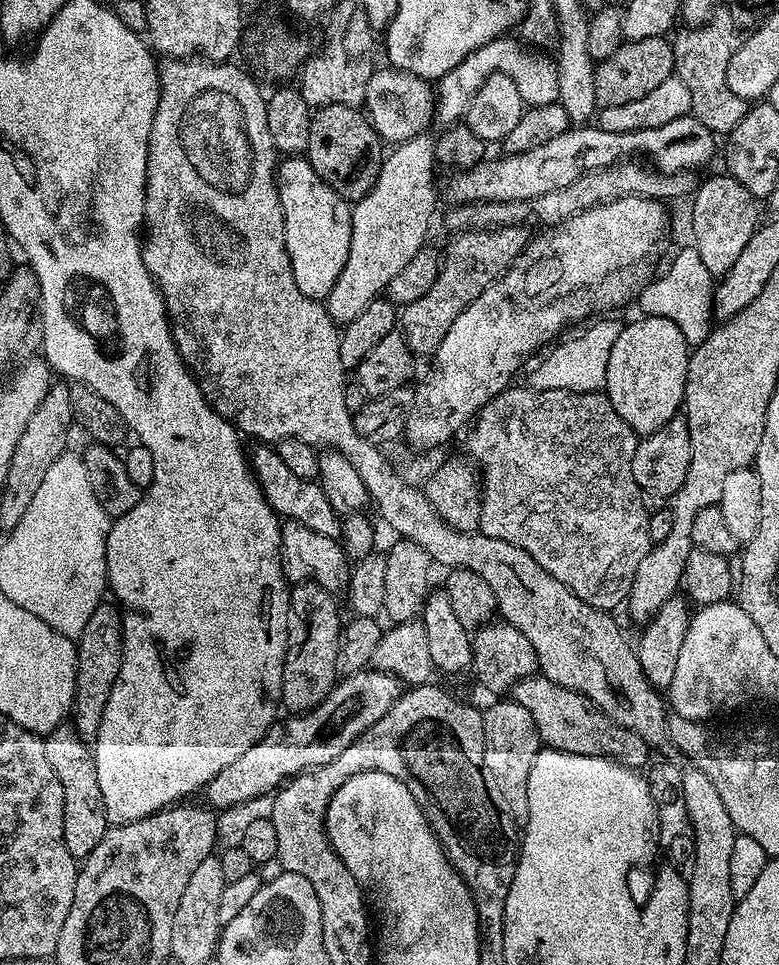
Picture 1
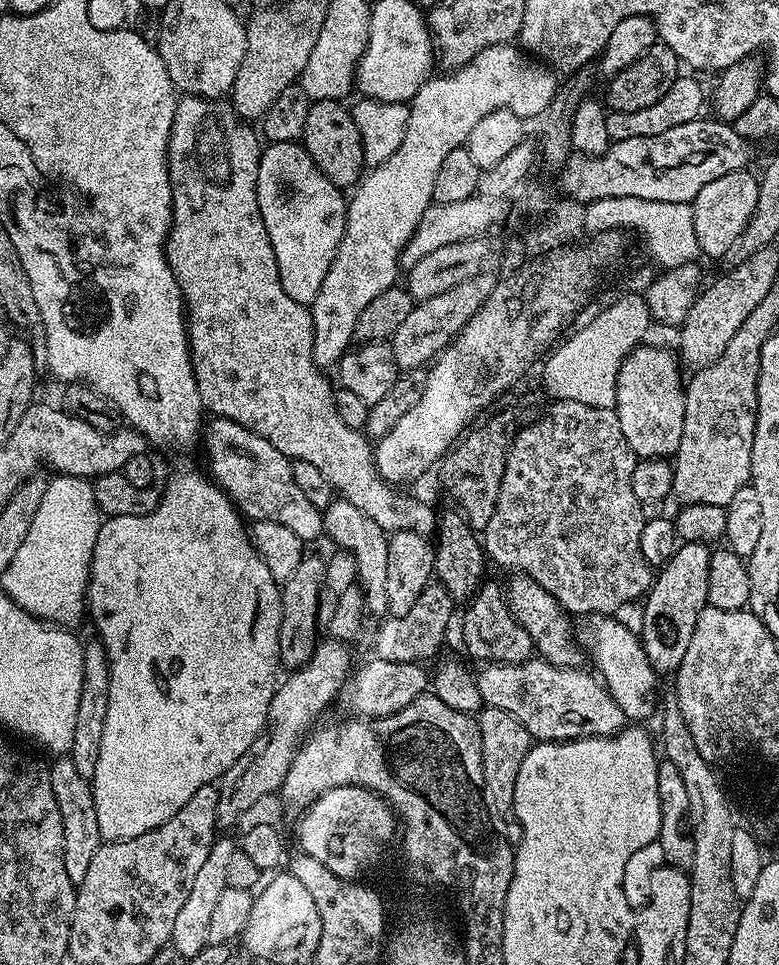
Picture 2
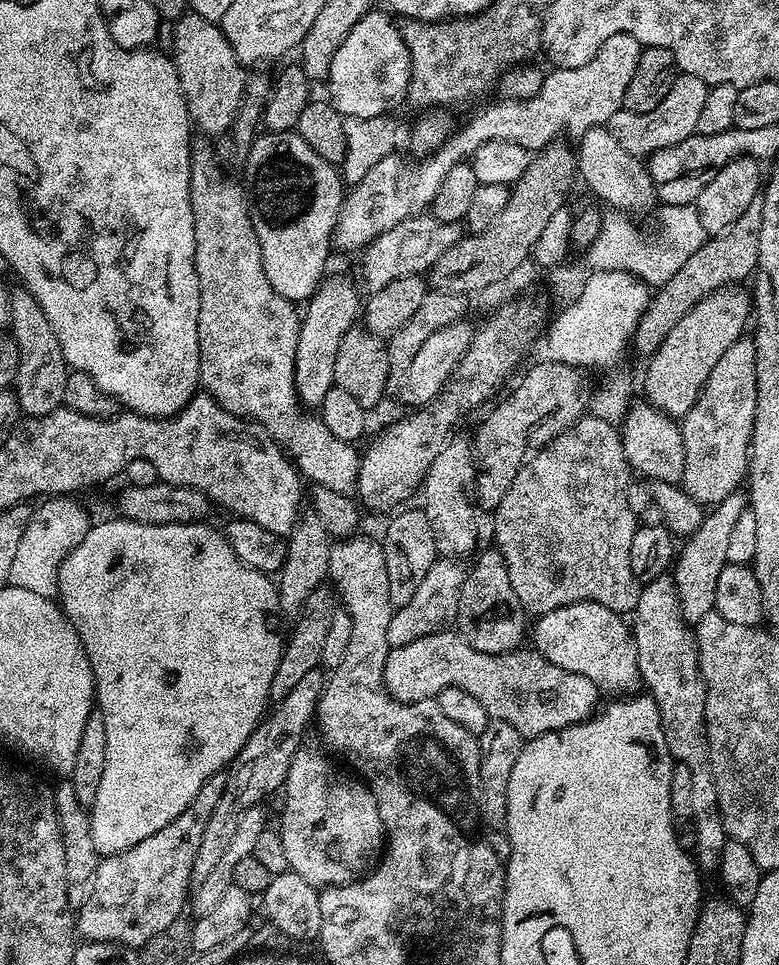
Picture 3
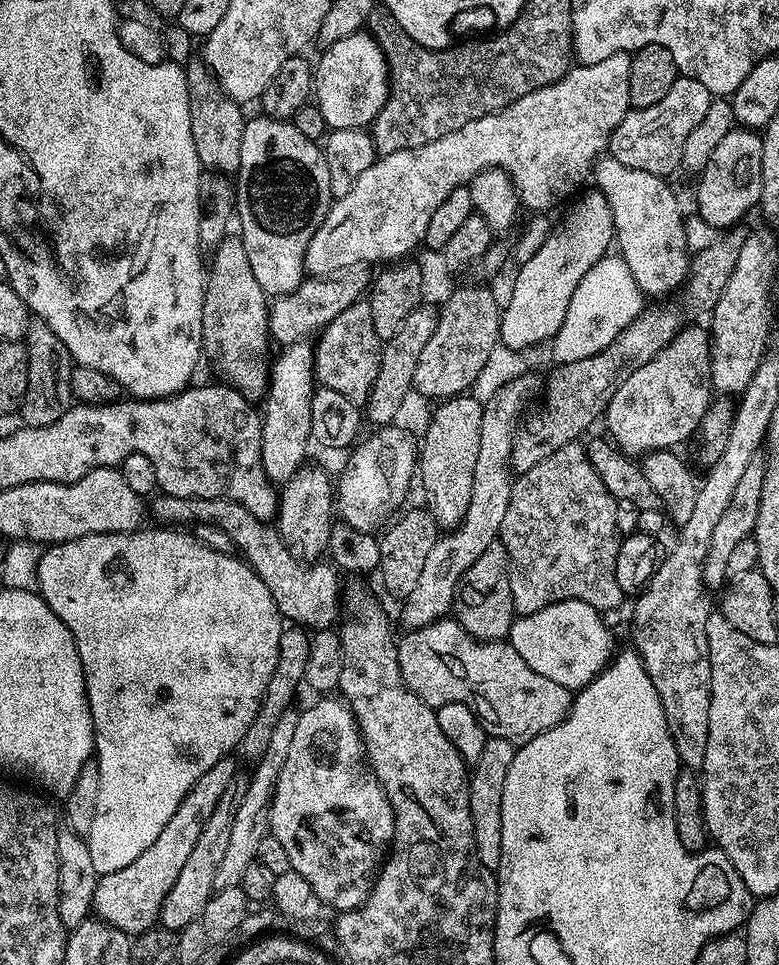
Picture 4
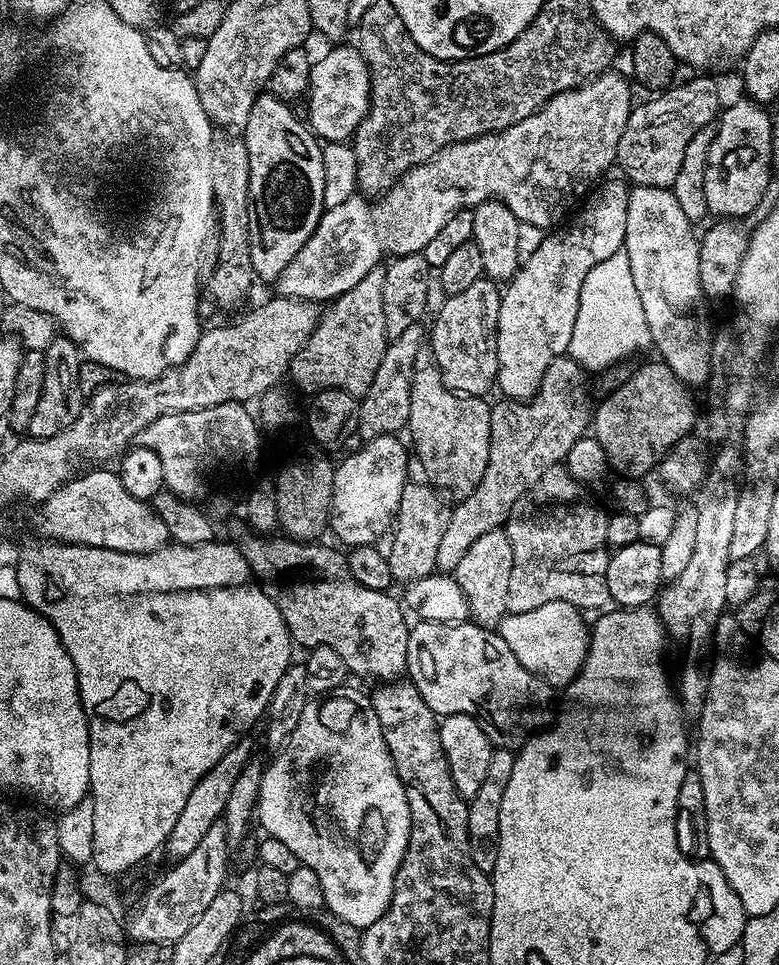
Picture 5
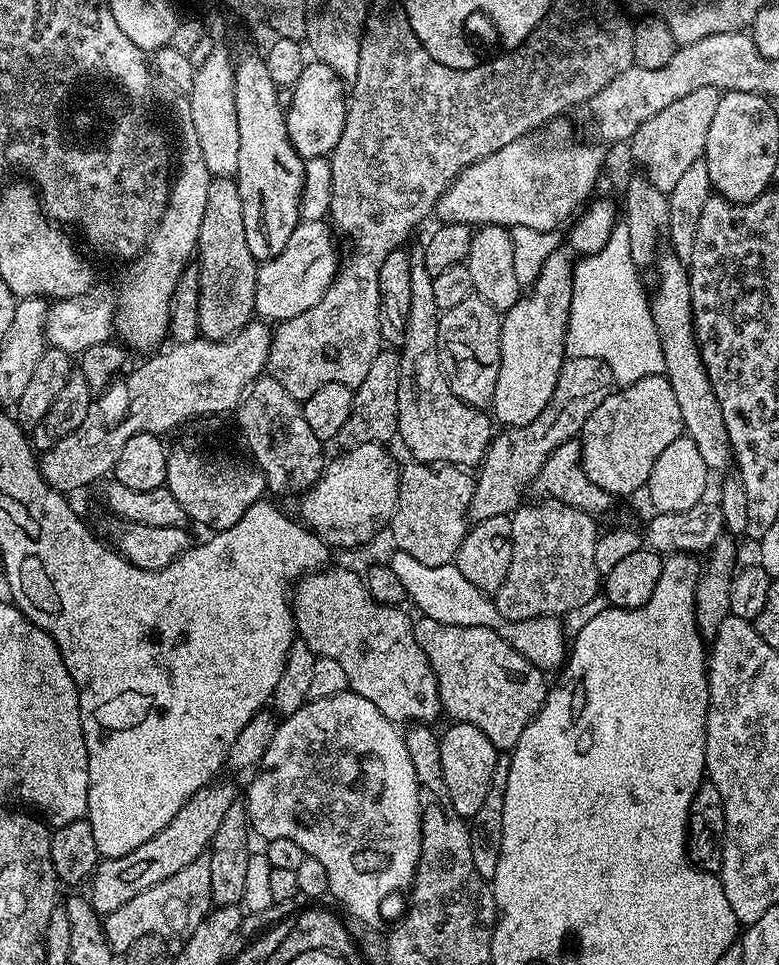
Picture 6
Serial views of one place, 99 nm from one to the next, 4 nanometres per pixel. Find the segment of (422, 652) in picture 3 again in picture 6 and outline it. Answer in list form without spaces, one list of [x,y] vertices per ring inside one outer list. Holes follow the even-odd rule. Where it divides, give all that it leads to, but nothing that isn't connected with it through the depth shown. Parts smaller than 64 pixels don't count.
[[[420,616],[414,627],[416,641],[422,646],[440,687],[441,709],[445,713],[449,712],[453,721],[478,726],[478,730],[482,730],[482,734],[490,738],[496,749],[515,748],[516,743],[522,738],[522,730],[526,730],[526,726],[540,713],[546,702],[550,684],[549,681],[544,681],[545,673],[489,628],[450,626],[429,616]]]

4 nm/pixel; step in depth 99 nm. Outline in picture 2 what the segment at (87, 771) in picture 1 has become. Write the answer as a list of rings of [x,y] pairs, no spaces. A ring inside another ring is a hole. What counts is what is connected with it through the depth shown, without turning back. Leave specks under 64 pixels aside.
[[[56,758],[48,768],[50,786],[54,790],[54,798],[58,802],[58,814],[62,814],[62,862],[66,862],[66,874],[70,874],[70,882],[77,886],[86,878],[86,870],[90,870],[90,862],[101,846],[98,830],[98,810],[94,810],[94,794],[89,780],[78,774],[71,758]]]

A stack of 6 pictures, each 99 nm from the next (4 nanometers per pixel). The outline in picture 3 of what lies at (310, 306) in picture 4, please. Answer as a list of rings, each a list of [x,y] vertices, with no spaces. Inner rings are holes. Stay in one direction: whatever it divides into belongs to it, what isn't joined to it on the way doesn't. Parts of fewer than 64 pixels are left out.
[[[430,214],[411,216],[398,226],[394,226],[389,232],[383,232],[378,238],[374,238],[367,248],[363,249],[364,261],[360,264],[360,276],[368,287],[369,293],[382,290],[394,278],[410,278],[411,276],[424,276],[454,246],[459,242],[462,228],[459,223],[439,220]]]

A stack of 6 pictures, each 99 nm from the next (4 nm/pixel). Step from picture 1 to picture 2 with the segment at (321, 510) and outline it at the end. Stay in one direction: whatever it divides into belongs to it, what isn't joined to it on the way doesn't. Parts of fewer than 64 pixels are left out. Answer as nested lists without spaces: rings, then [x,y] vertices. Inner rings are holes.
[[[218,416],[207,421],[202,432],[203,440],[204,456],[208,459],[207,475],[215,480],[218,487],[232,499],[241,517],[247,518],[249,521],[279,522],[282,526],[294,530],[294,534],[298,534],[301,542],[321,539],[324,530],[323,511],[316,508],[314,502],[308,501],[306,494],[302,494],[300,487],[295,484],[292,461],[283,456],[277,448],[270,446],[270,442],[266,438],[246,430],[246,426],[238,426],[238,422]]]

